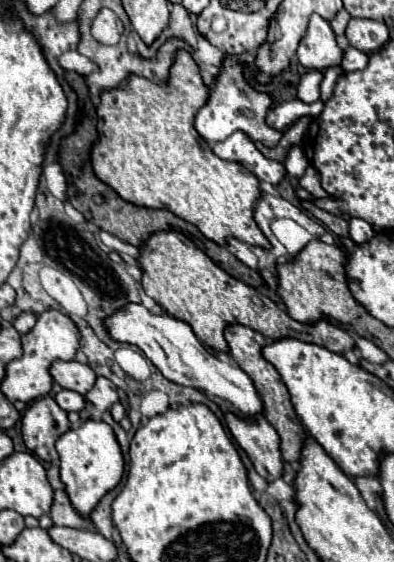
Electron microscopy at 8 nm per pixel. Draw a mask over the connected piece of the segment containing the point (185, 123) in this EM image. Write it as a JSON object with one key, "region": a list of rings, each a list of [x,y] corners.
{"region":[[[185,50],[177,52],[165,84],[157,84],[143,76],[131,74],[125,86],[103,90],[101,102],[97,106],[99,138],[91,148],[91,166],[97,178],[109,184],[123,200],[135,206],[171,210],[175,216],[197,226],[205,238],[221,246],[225,244],[227,236],[233,236],[251,246],[269,248],[267,238],[253,220],[253,206],[261,196],[257,176],[253,176],[239,162],[229,162],[215,156],[193,126],[193,118],[197,110],[207,102],[207,96],[209,92],[199,76],[199,68],[191,54]]]}

